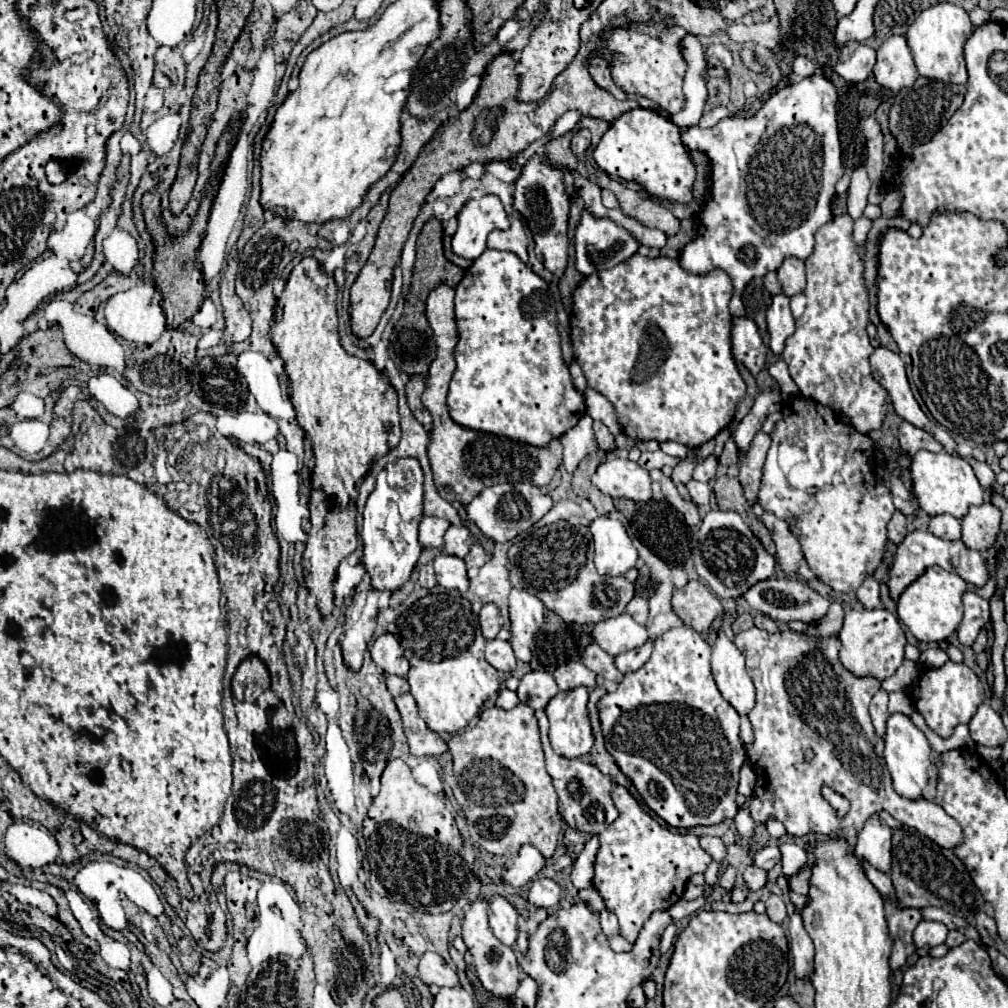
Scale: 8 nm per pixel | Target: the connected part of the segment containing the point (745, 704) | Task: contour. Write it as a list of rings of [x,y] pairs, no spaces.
[[[718,634],[712,646],[712,674],[720,694],[728,700],[740,716],[754,708],[754,684],[746,672],[744,656],[724,634]]]

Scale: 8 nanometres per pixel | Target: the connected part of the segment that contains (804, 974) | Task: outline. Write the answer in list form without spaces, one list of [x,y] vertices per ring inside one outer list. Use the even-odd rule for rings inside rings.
[[[796,912],[790,918],[790,953],[794,958],[794,974],[796,978],[808,978],[814,972],[814,944],[804,930],[802,918]]]

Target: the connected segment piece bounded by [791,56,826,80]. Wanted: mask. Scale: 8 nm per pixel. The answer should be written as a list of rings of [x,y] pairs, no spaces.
[[[797,56],[795,58],[792,66],[792,75],[791,78],[793,79],[804,79],[807,77],[812,76],[813,74],[817,73],[820,68],[826,67],[820,65],[814,60],[810,60],[805,56]]]

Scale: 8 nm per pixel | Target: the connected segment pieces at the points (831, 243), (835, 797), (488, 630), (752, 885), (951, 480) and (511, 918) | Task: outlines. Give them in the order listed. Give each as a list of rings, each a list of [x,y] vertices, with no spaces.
[[[842,214],[834,218],[834,222],[824,224],[816,232],[816,246],[810,258],[806,258],[806,288],[790,298],[792,316],[796,320],[796,332],[786,340],[786,348],[782,352],[782,360],[788,364],[790,376],[796,382],[802,396],[816,400],[822,406],[828,406],[836,412],[842,412],[850,418],[850,424],[862,432],[868,434],[872,430],[878,430],[886,416],[886,400],[888,392],[882,388],[872,372],[870,372],[870,354],[874,352],[866,326],[868,326],[868,290],[864,282],[864,262],[862,256],[852,240],[852,226],[854,220],[848,214]]]
[[[822,786],[822,798],[834,808],[834,812],[836,812],[840,818],[844,818],[846,812],[850,810],[850,802],[848,802],[842,794],[838,794],[836,790],[832,790],[830,786]]]
[[[484,604],[480,610],[480,630],[484,634],[486,640],[494,640],[498,630],[500,630],[500,616],[498,616],[498,608],[494,604]]]
[[[748,866],[742,874],[744,884],[748,886],[748,890],[760,890],[766,884],[766,870],[756,870],[756,866]]]
[[[920,450],[912,458],[910,472],[912,472],[912,492],[916,496],[916,502],[928,516],[950,514],[960,520],[966,516],[968,506],[984,502],[984,490],[978,484],[972,466],[964,458],[952,456],[948,452],[934,454],[934,452]]]
[[[496,896],[494,900],[490,900],[490,928],[494,932],[494,936],[506,944],[506,946],[514,946],[516,938],[518,938],[518,912],[516,908],[502,896]]]

